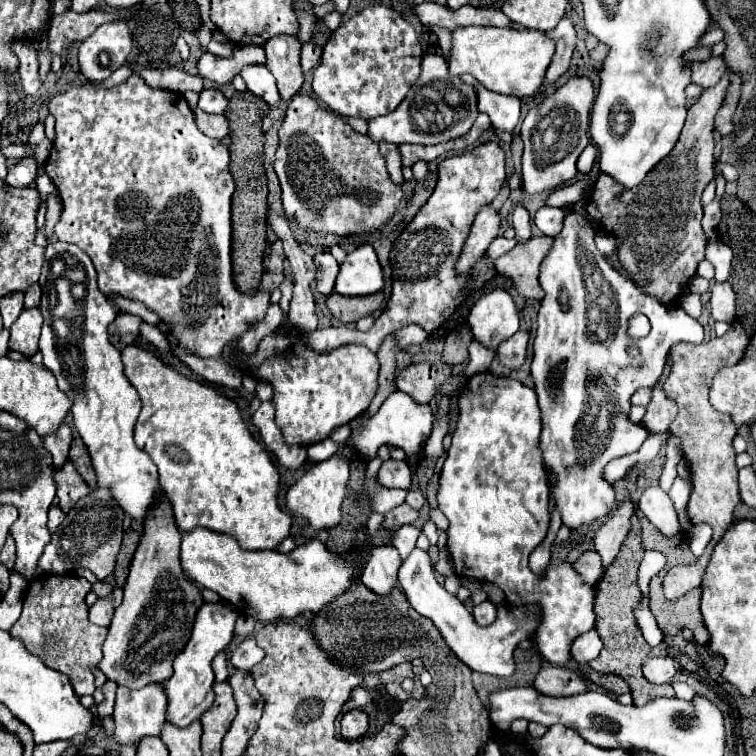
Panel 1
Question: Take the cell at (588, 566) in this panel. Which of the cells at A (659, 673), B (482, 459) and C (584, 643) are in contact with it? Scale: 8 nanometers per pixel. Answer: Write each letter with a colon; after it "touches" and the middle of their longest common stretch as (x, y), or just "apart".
A: apart
B: touches (581, 575)
C: apart

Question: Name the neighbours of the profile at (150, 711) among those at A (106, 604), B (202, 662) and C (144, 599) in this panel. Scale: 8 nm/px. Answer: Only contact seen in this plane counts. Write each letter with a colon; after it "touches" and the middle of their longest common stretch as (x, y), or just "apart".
A: apart
B: touches (165, 701)
C: touches (139, 687)

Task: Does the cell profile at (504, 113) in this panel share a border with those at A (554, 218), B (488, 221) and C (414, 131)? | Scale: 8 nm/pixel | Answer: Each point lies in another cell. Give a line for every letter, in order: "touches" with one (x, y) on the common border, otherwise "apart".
A: apart
B: apart
C: touches (475, 90)

